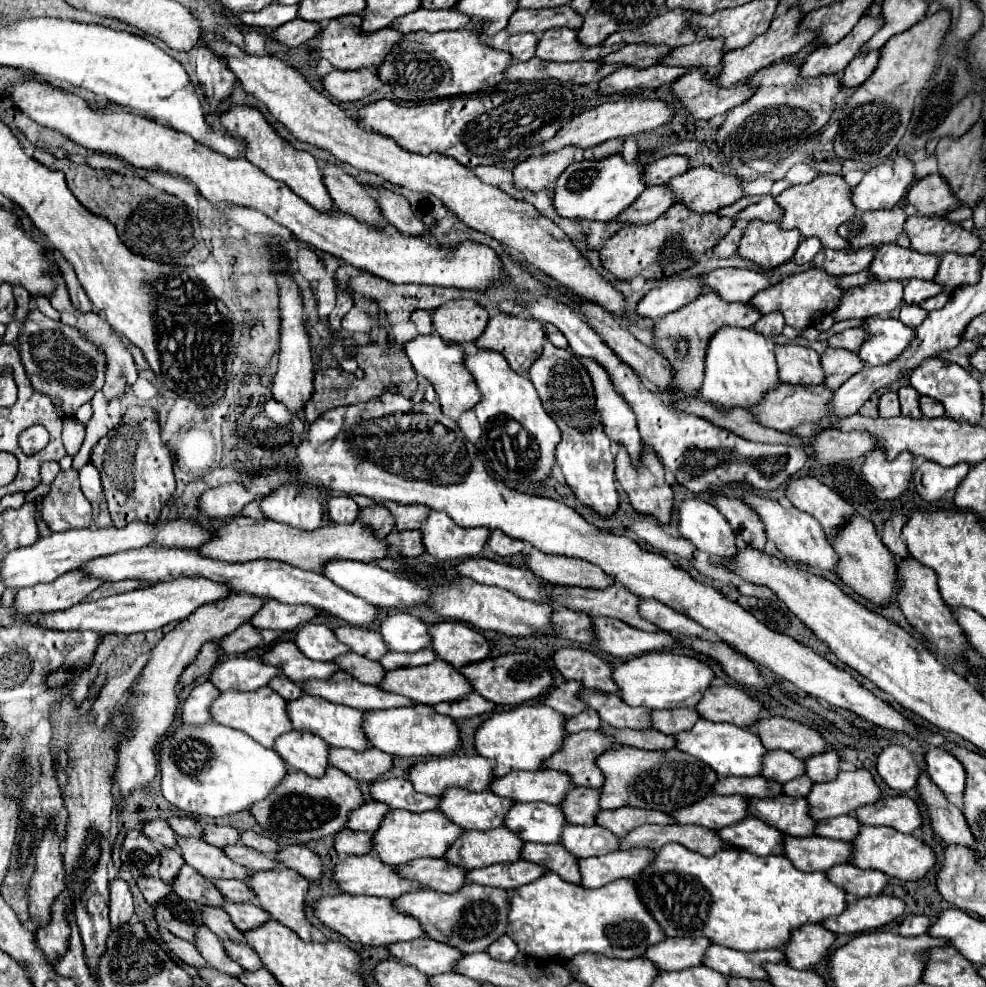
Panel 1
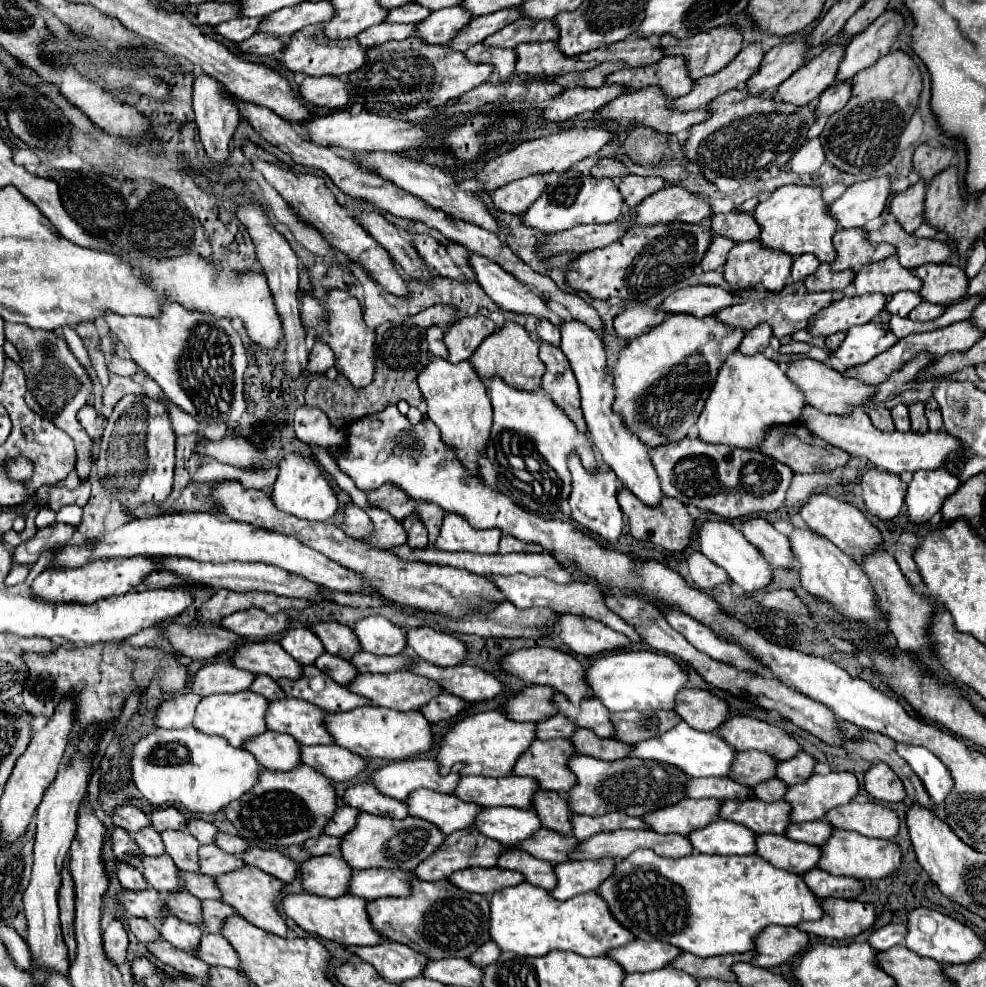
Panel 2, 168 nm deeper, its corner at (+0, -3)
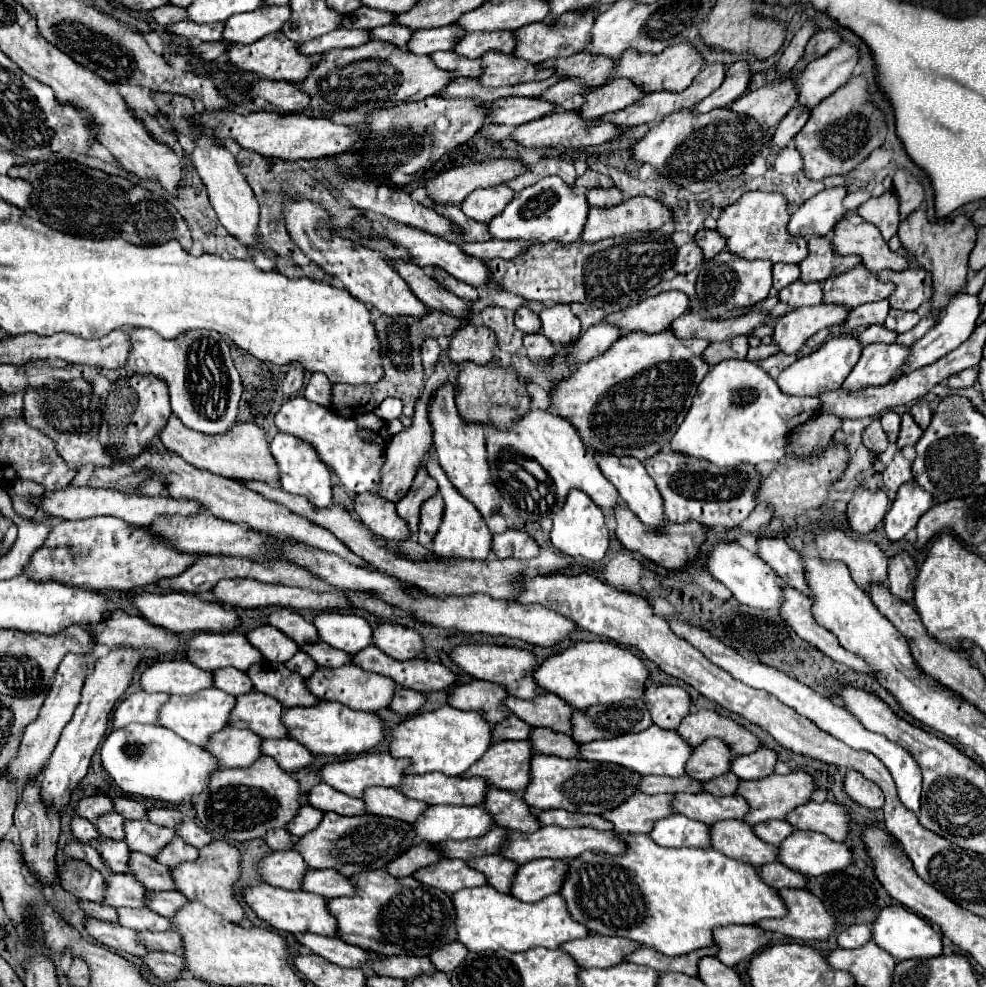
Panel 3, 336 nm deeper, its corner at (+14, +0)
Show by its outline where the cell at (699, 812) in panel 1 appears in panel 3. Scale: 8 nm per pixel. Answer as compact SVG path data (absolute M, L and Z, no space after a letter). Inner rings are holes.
M636 793L630 801L624 801L618 809L612 809L602 817L614 823L616 833L650 833L654 821L674 813L670 801L672 795Z

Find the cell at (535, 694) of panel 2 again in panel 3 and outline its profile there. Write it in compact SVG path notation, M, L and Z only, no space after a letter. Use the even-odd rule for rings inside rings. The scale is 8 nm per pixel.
M470 681L470 683L460 683L448 693L448 705L454 709L476 709L482 711L484 721L488 723L498 723L504 717L508 717L508 709L502 705L502 699L508 693L494 683L488 681Z

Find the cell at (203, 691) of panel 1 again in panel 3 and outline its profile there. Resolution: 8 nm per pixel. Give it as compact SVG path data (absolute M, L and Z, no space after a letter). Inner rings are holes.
M136 691L128 695L114 711L114 729L126 727L130 723L156 723L158 709L166 703L166 693L144 693Z

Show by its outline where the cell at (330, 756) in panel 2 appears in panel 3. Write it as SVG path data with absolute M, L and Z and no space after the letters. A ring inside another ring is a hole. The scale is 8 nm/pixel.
M290 737L262 739L260 753L274 757L274 761L278 761L278 767L282 767L282 771L288 771L288 773L298 771L312 761L312 755L308 753L308 749L304 749L298 741L292 741Z

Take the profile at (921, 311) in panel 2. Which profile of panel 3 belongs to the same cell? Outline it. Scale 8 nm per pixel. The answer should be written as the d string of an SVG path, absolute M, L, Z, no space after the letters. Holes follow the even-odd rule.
M890 309L884 325L886 325L886 329L890 329L890 331L894 331L894 333L906 333L906 331L910 331L918 321L920 321L920 317L918 317L918 313L914 313L914 311L894 311L894 309Z

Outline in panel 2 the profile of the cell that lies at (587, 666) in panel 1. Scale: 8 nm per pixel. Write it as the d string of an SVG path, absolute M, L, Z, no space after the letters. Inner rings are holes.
M528 648L528 650L518 650L512 652L508 656L504 656L500 660L500 668L504 672L510 672L518 678L522 678L528 684L548 684L554 690L566 694L570 698L570 702L580 704L580 700L584 696L590 696L592 692L588 692L588 684L584 684L584 666L568 652L562 650L554 650L554 648Z

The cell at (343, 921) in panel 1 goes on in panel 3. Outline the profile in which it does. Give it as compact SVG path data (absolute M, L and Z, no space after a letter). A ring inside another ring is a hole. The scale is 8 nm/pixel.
M258 883L254 887L244 889L242 893L246 905L258 915L258 919L266 921L278 931L286 933L318 933L318 935L336 935L336 921L330 917L326 909L326 899L306 891L284 891L280 887L270 887L266 883Z

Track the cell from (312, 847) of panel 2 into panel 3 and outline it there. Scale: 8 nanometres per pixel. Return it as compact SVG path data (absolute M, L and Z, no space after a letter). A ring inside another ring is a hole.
M272 829L268 835L266 835L266 839L264 839L264 843L270 847L270 849L292 849L292 845L294 845L294 837L290 835L290 833L286 833L286 829Z

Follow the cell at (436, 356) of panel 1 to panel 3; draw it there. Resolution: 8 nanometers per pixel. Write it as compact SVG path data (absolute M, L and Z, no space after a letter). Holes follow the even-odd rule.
M450 383L442 385L430 403L430 423L434 427L434 449L440 467L446 471L450 483L476 505L484 519L500 511L500 493L492 483L490 467L486 461L486 437L484 427L476 423L464 423L456 403L454 403L454 387Z

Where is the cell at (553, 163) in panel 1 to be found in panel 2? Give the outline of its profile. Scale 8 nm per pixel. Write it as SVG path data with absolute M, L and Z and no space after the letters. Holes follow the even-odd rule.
M544 174L526 176L524 180L514 180L508 186L498 188L492 194L492 202L502 212L522 214L540 198L540 192L544 192L544 188L546 188Z

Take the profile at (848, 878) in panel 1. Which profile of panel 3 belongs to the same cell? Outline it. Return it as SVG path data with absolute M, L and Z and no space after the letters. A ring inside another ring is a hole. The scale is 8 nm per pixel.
M770 863L770 865L762 865L756 867L756 873L760 875L760 879L774 887L774 889L782 889L782 887L806 887L806 877L802 877L800 873L784 867L782 863Z

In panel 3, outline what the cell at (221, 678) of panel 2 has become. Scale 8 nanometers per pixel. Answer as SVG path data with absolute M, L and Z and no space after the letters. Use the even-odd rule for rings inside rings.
M186 659L158 661L140 677L140 689L146 693L192 695L212 685L212 673L190 665Z

